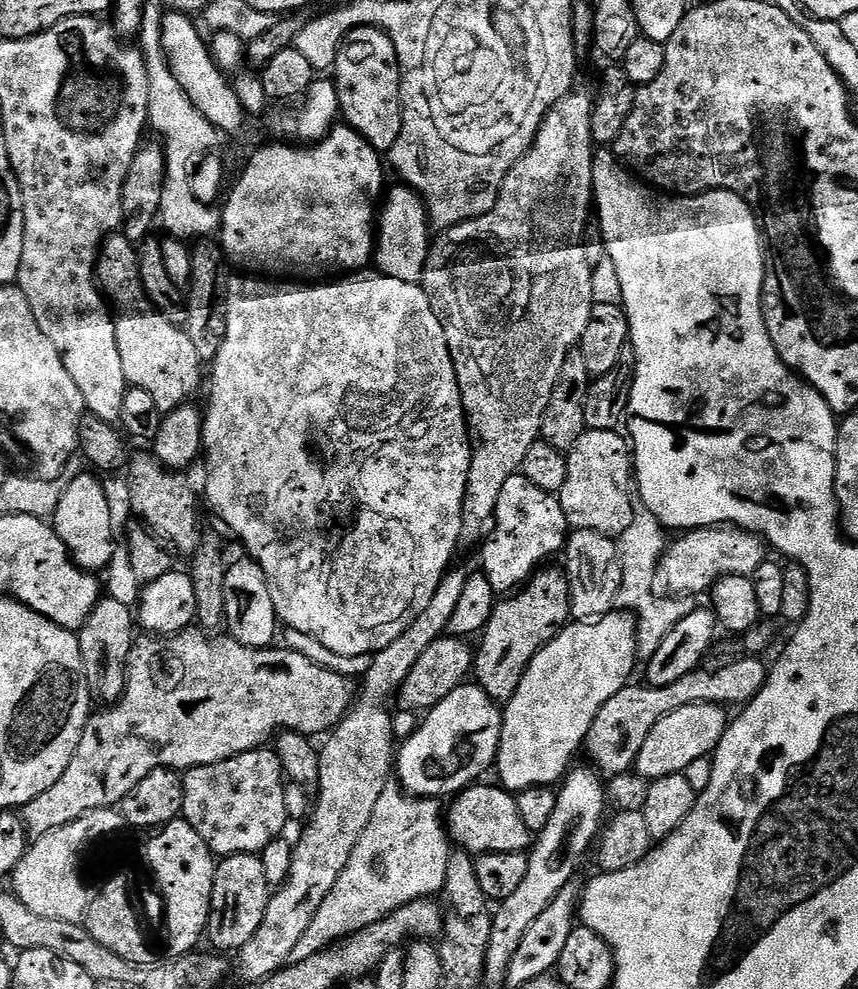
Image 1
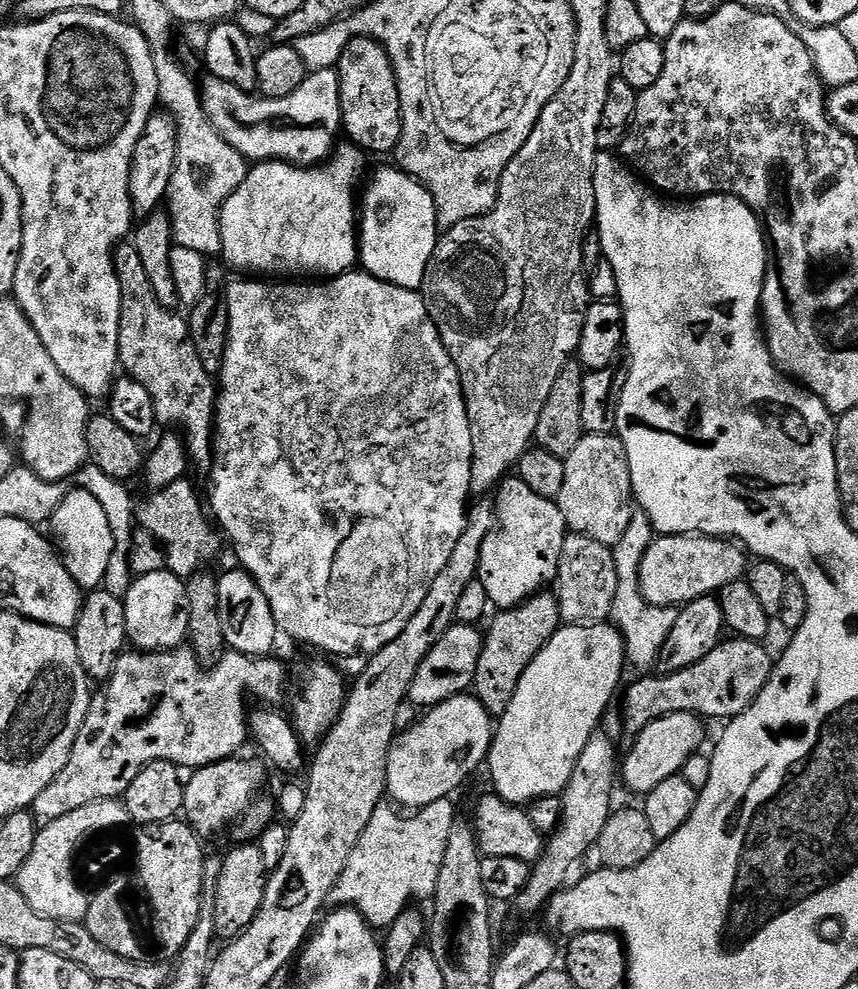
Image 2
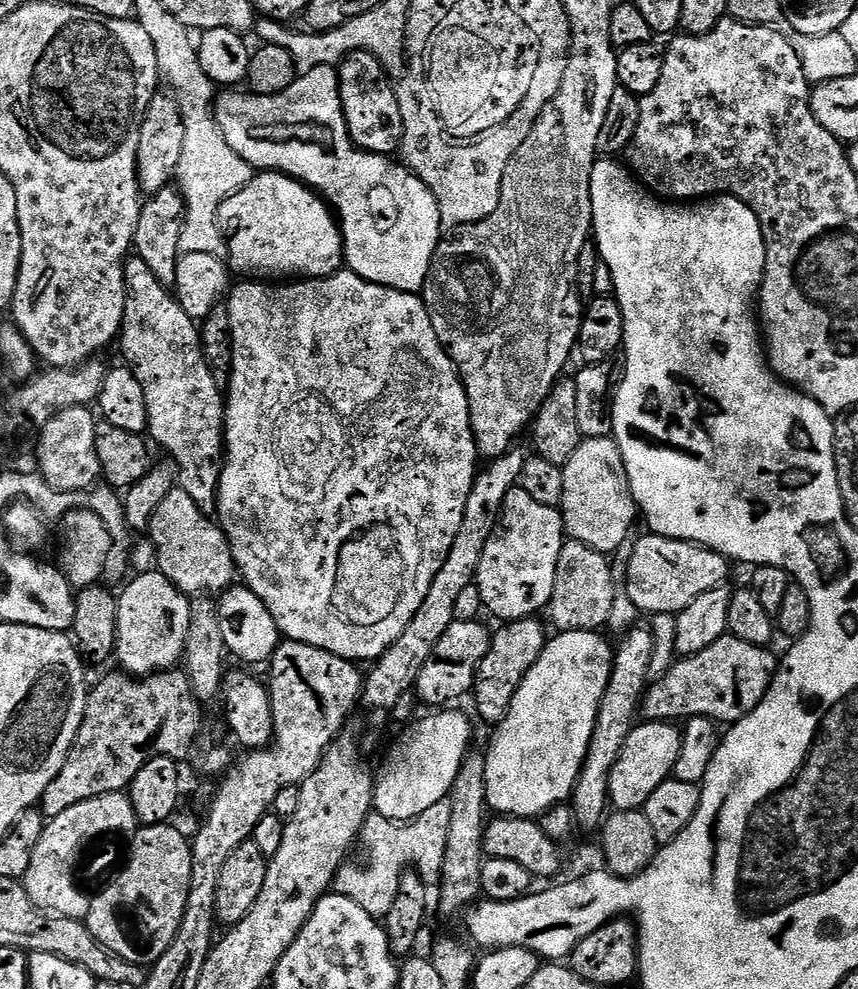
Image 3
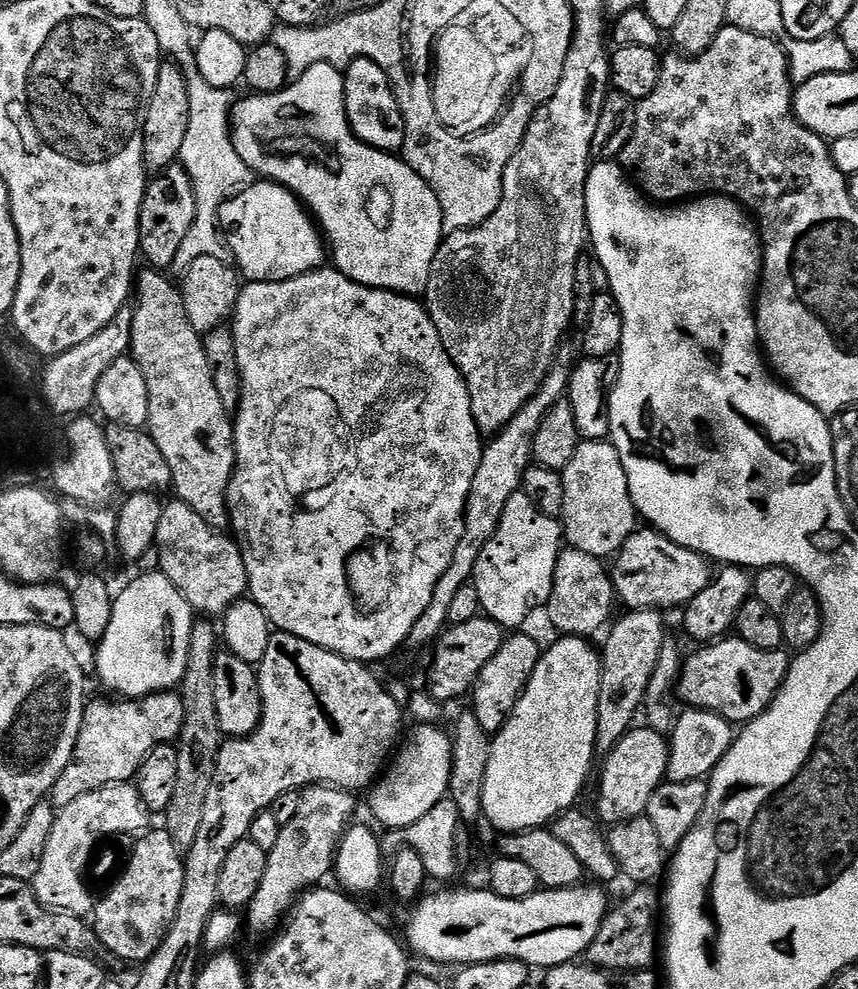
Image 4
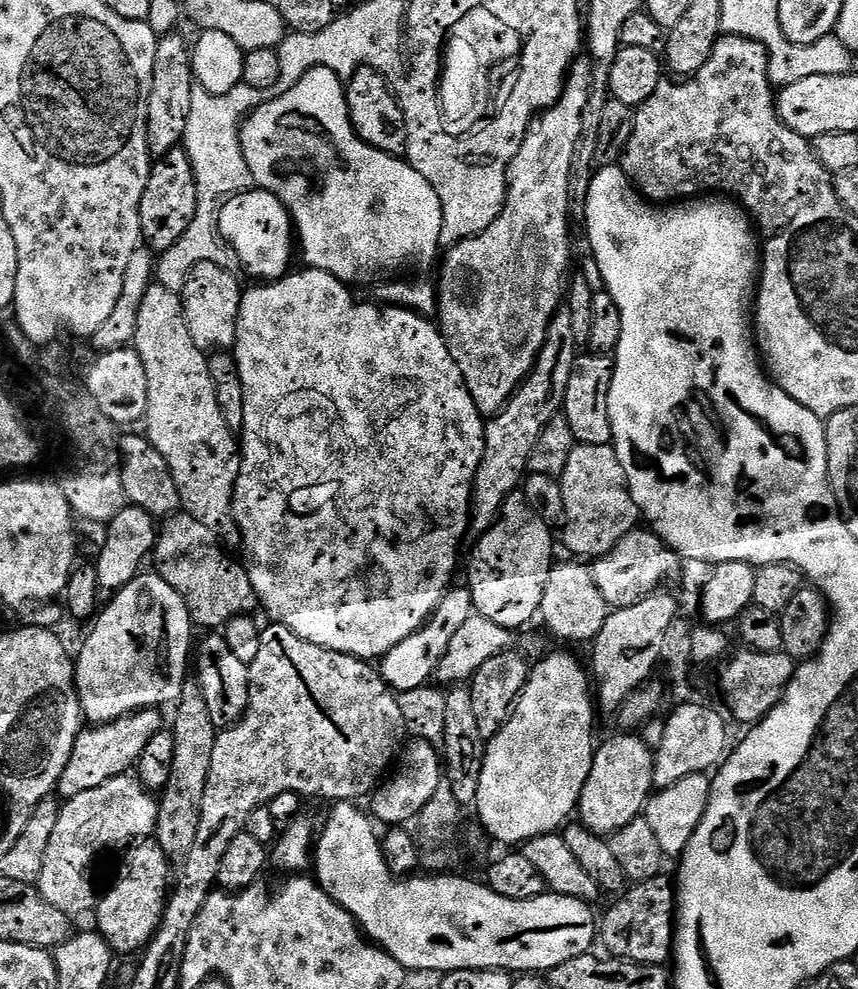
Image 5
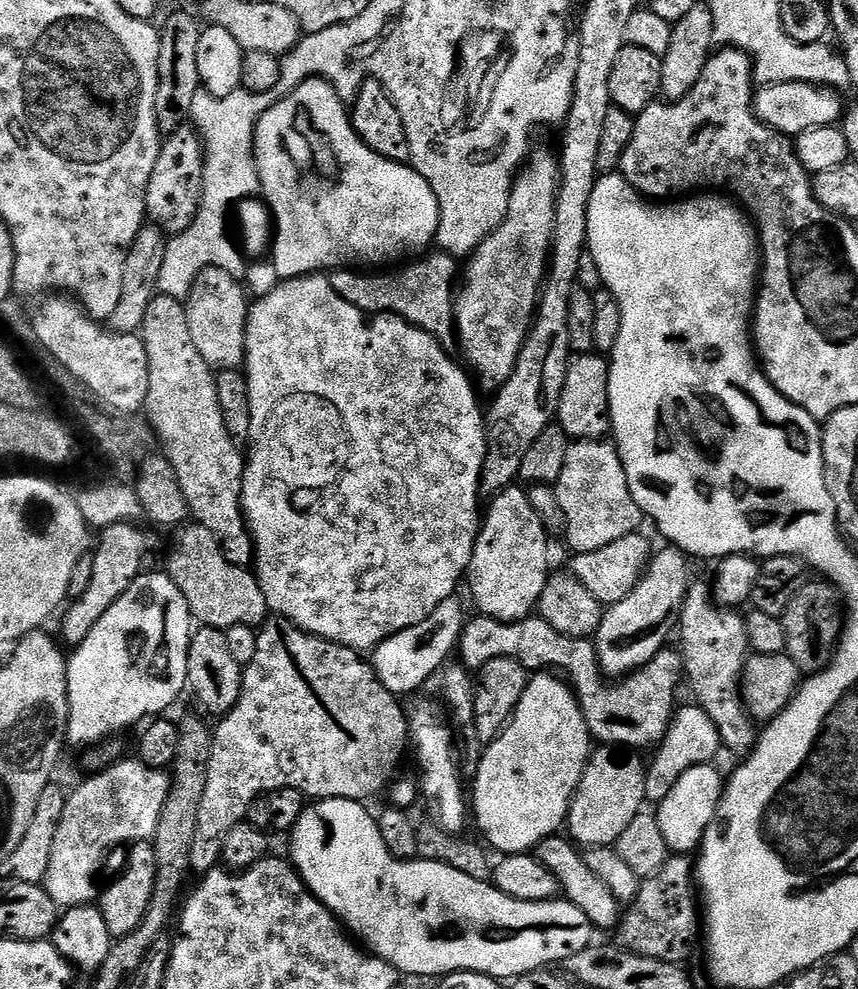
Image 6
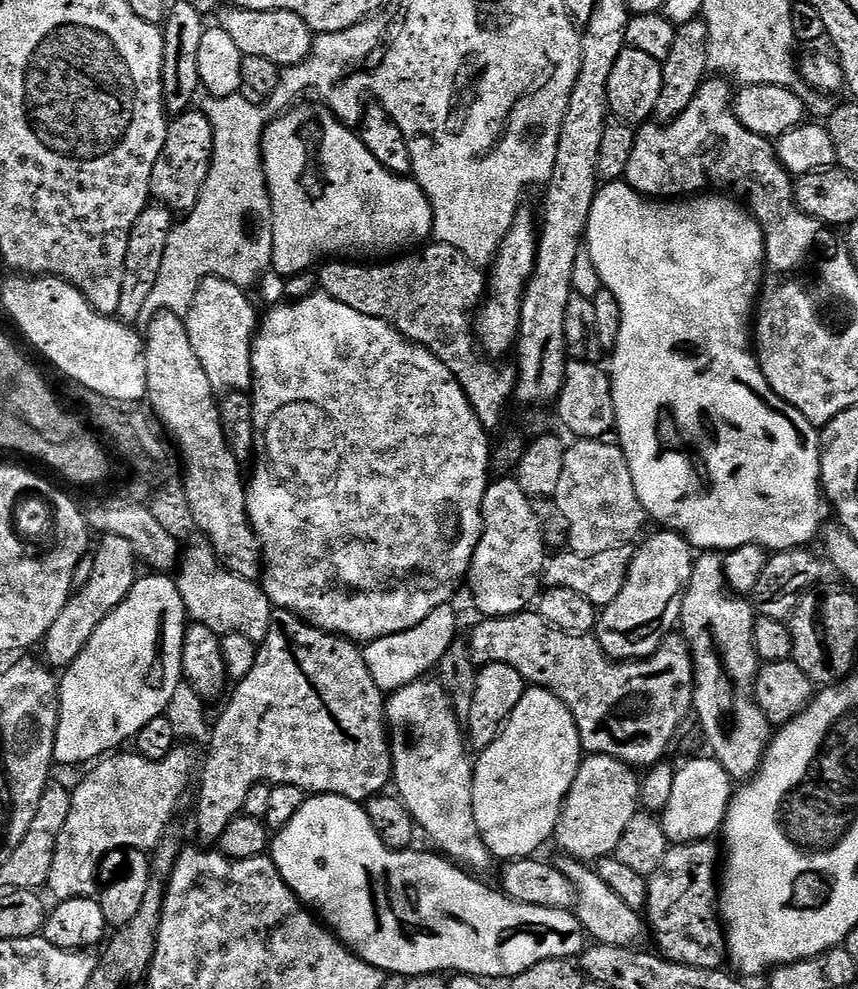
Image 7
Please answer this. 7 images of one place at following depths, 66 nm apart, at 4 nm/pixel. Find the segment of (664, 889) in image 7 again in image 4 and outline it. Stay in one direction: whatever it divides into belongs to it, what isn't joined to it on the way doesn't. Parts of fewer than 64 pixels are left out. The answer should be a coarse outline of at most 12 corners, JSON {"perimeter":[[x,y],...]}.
{"perimeter":[[636,886],[609,907],[587,963],[643,972],[658,960],[662,896]]}

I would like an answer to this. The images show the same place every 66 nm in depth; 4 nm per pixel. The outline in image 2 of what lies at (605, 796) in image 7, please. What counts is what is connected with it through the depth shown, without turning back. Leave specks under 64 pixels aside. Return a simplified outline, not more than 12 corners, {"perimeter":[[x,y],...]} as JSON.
{"perimeter":[[693,712],[658,718],[622,756],[622,784],[647,794],[704,744]]}

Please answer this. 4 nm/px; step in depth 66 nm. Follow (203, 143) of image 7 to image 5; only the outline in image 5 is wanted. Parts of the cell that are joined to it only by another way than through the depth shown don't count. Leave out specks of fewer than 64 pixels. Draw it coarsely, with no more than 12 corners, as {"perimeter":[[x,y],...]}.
{"perimeter":[[184,147],[159,157],[138,206],[140,238],[170,250],[198,210]]}

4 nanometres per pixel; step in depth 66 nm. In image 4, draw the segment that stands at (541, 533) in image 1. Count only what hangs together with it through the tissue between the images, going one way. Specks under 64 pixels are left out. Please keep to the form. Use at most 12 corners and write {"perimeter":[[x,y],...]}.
{"perimeter":[[524,491],[478,554],[483,615],[516,630],[547,605],[562,524]]}

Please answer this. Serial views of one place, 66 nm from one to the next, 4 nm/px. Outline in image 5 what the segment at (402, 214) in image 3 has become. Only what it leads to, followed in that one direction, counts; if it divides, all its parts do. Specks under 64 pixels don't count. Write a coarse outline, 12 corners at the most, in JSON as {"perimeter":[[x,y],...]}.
{"perimeter":[[313,68],[240,126],[298,256],[349,286],[428,268],[442,202]]}

